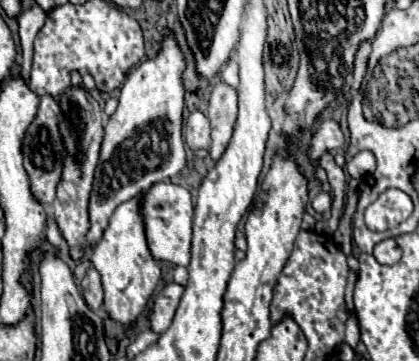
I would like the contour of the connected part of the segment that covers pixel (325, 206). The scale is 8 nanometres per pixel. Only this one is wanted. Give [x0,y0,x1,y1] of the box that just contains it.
[312,191,331,212]

